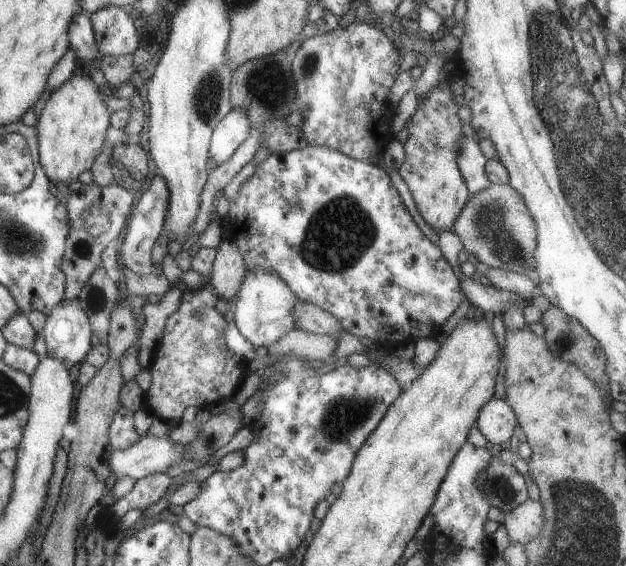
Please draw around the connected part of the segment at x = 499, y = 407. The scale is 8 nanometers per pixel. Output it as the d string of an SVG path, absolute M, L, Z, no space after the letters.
M491 397L479 409L474 428L491 444L507 444L516 422L515 413L507 402Z

